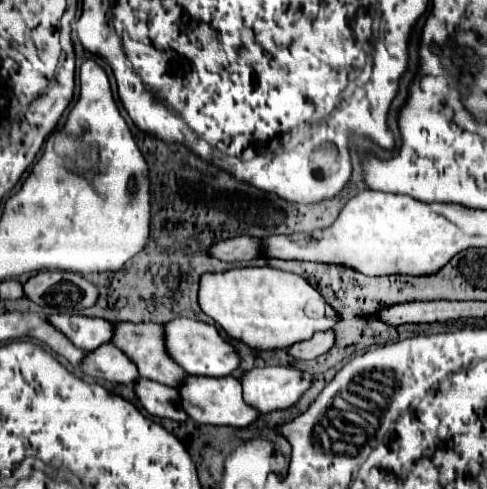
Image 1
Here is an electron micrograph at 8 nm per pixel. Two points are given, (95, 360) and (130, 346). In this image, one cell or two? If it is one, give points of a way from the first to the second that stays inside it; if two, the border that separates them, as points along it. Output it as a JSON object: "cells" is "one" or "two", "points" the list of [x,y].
{"cells":"two","points":[[110,343],[121,350],[135,364],[140,377]]}

